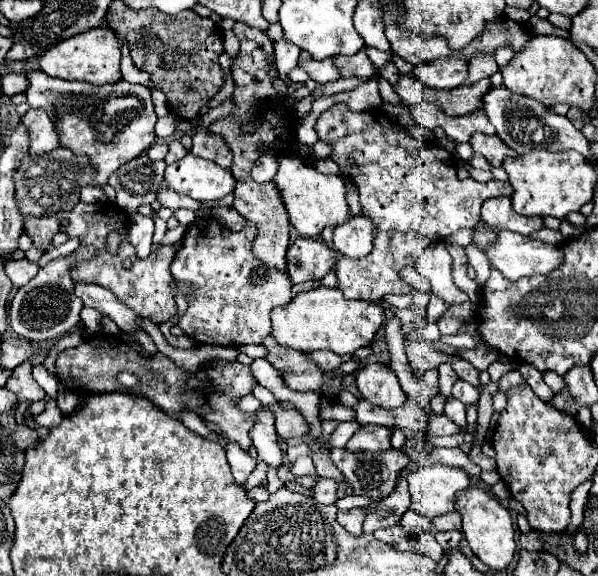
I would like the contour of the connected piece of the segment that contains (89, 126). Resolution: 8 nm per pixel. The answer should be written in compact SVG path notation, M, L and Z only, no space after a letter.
M28 72L26 74L28 88L24 90L28 104L32 108L44 108L48 114L56 118L56 128L62 140L62 146L72 148L76 154L88 154L94 168L98 170L96 174L96 186L108 182L110 174L116 172L122 164L130 162L132 158L138 158L144 154L154 142L156 142L156 112L152 104L152 92L150 88L142 84L130 84L126 80L118 80L116 84L106 84L106 86L94 86L88 82L70 82L62 78L50 78L44 72Z

